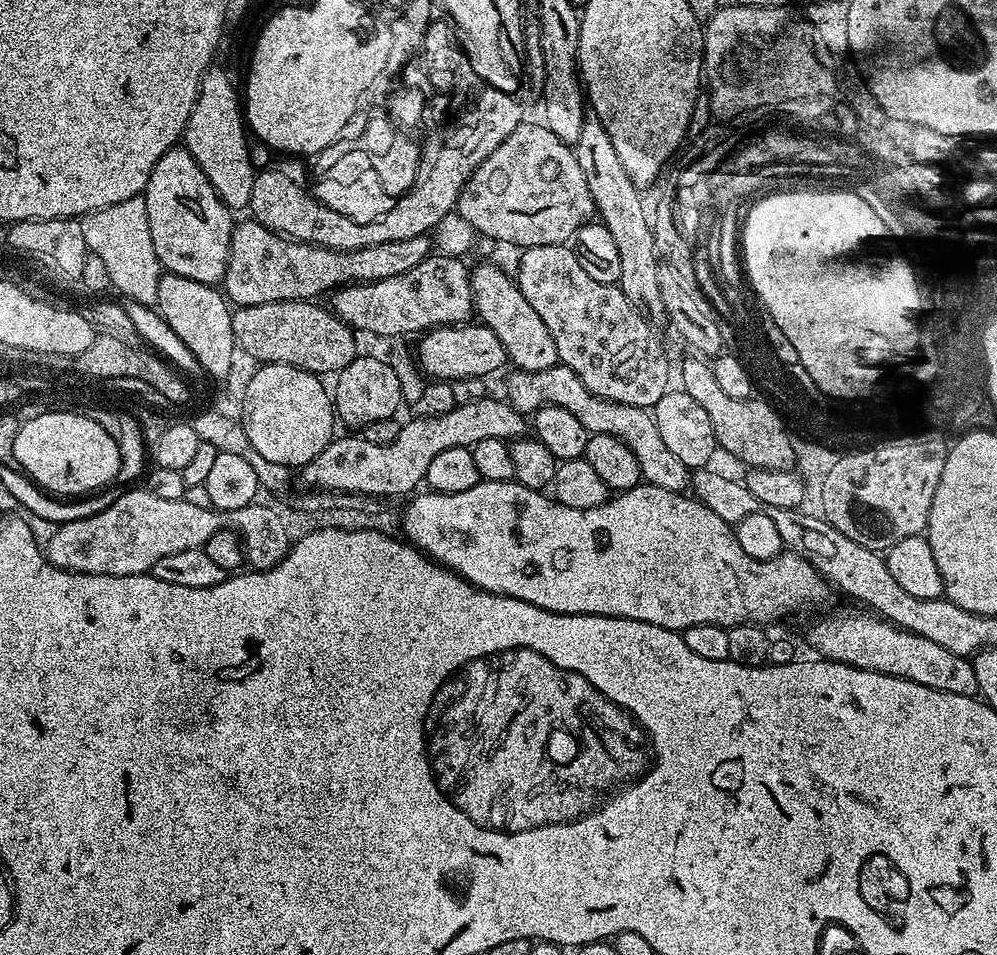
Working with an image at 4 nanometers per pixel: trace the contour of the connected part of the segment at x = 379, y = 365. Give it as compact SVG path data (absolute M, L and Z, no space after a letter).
M357 354L341 372L335 373L334 380L336 385L330 388L332 407L337 421L348 427L345 429L360 430L370 422L391 420L402 405L398 374L387 359L379 360L376 356Z

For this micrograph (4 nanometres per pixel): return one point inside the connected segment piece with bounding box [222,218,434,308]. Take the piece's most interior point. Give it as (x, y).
(262, 266)

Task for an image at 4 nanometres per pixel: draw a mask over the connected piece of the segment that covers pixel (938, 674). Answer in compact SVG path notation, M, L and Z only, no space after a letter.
M871 610L860 612L832 612L812 624L808 640L813 653L837 664L848 664L851 668L865 668L871 672L881 672L887 676L897 676L922 686L930 686L946 694L976 696L980 691L978 678L974 674L972 660L967 656L950 654L935 642L930 642L918 634L897 628L883 616Z

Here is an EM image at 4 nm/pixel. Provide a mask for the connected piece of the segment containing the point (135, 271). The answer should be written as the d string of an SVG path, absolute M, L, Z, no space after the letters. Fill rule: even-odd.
M143 195L87 212L79 217L79 222L89 252L98 254L98 258L102 258L106 265L112 288L120 291L124 300L155 305L162 269L158 254L154 254L154 238L150 238L150 218L146 214Z

